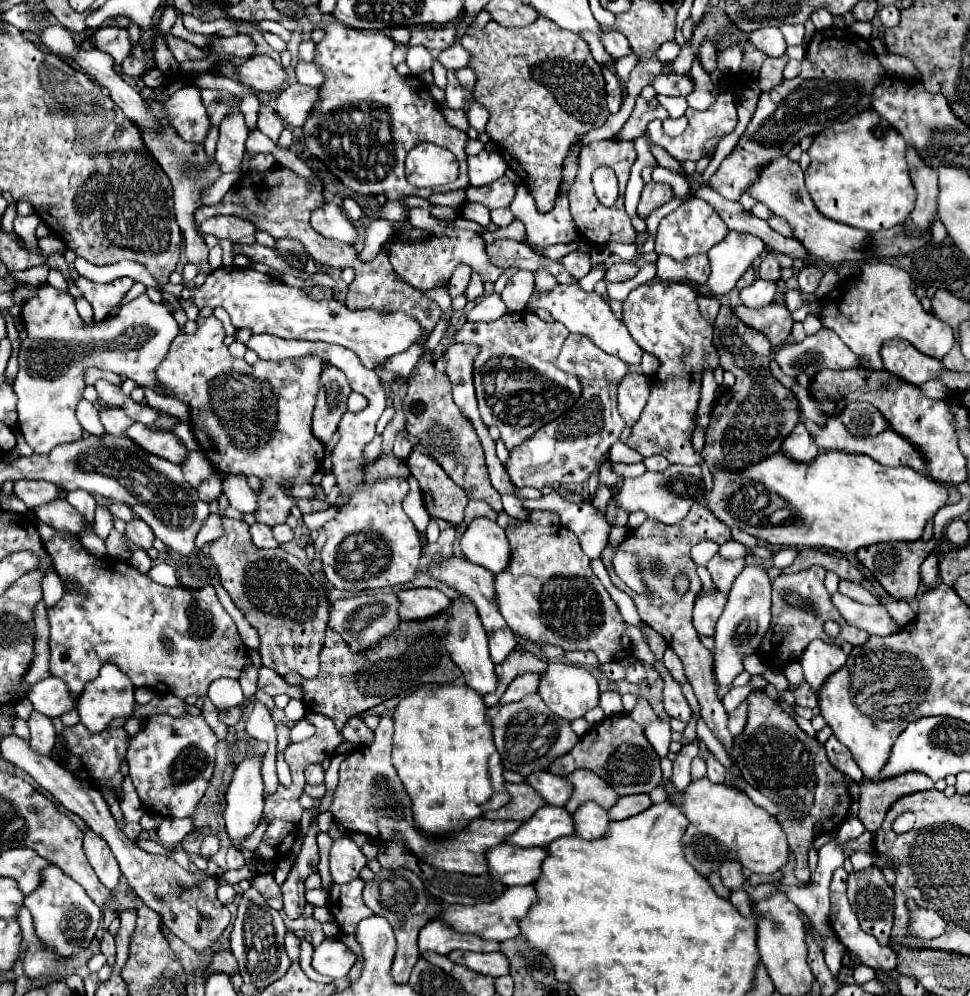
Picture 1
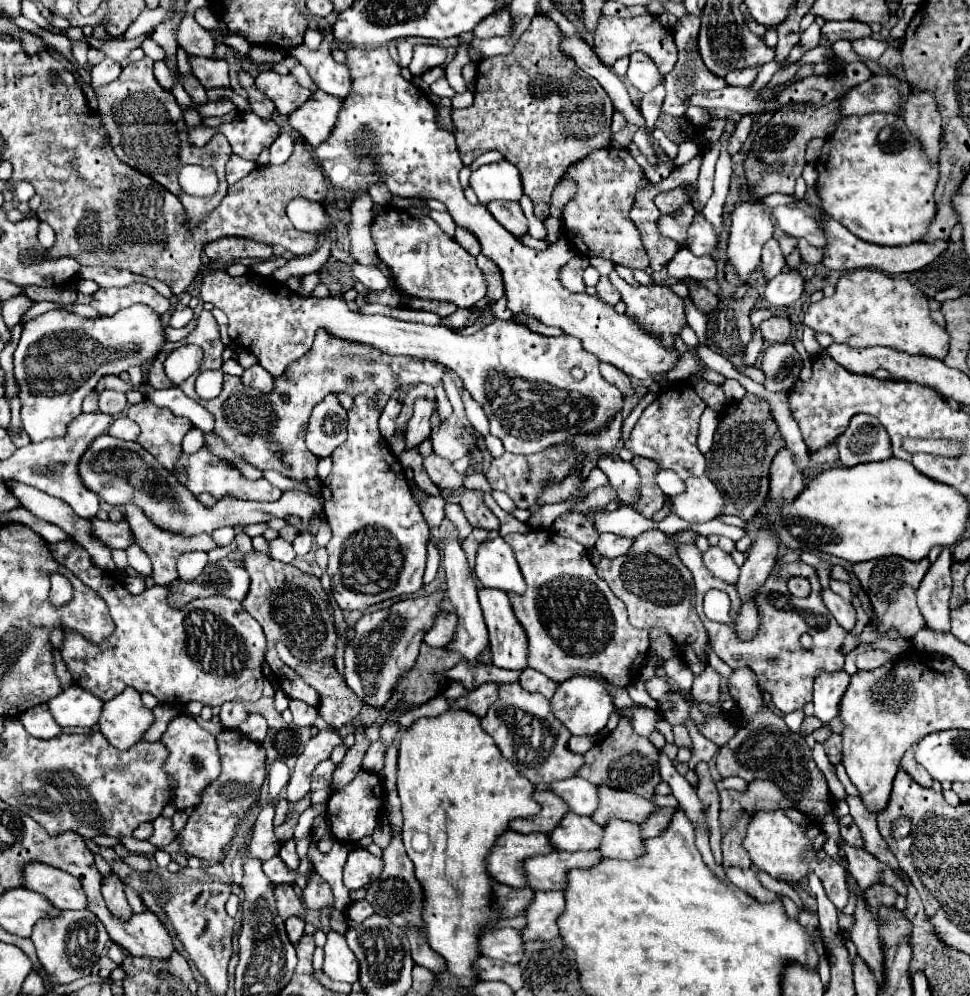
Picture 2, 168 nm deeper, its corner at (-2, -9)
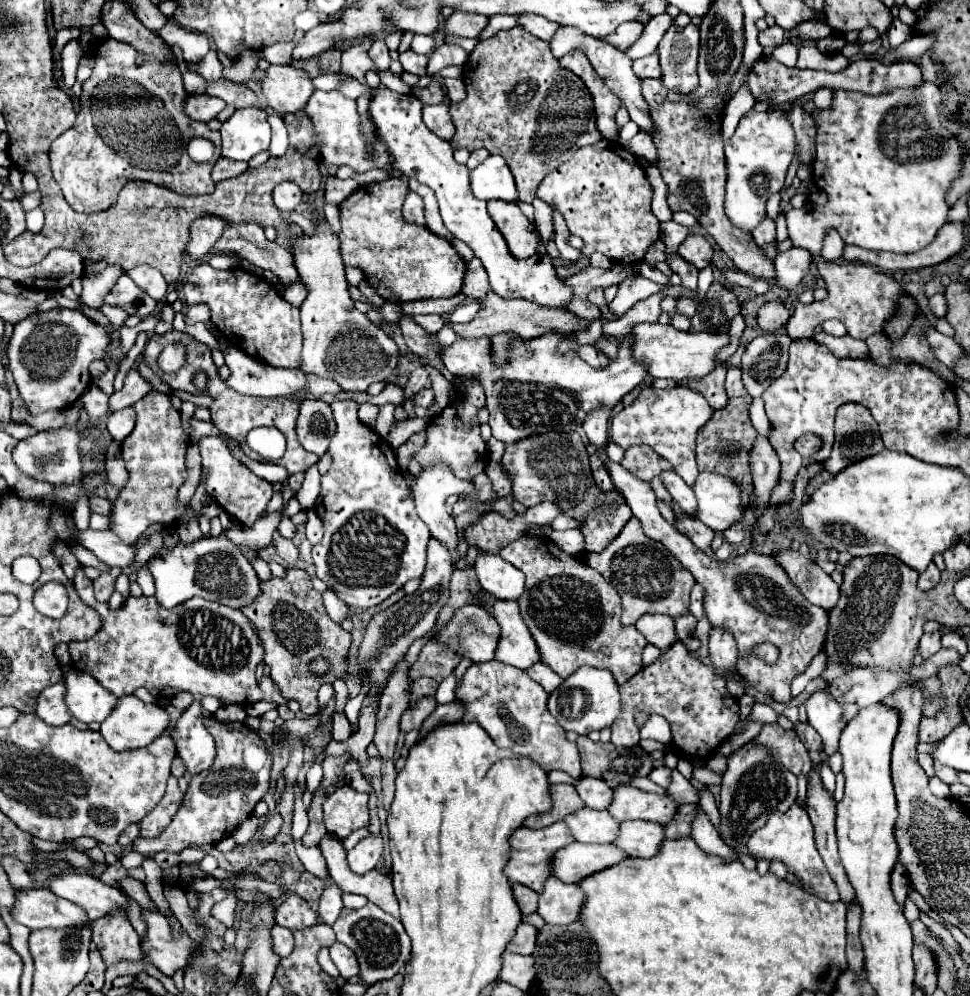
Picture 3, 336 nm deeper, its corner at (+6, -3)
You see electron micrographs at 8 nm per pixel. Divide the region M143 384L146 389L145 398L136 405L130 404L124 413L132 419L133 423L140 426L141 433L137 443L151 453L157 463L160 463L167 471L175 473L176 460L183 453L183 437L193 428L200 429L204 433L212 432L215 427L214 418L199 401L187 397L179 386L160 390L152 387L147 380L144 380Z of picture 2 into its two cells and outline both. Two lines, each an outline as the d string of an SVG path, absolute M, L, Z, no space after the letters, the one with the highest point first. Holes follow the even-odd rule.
M144 380L143 384L146 389L145 398L148 398L152 404L169 409L178 417L189 419L193 428L200 429L204 433L213 431L215 427L213 416L199 401L187 397L179 386L160 390L152 387L147 380Z
M143 398L138 404L130 404L125 410L125 415L132 419L133 423L140 426L141 433L137 443L144 447L148 453L156 458L157 463L165 467L170 473L175 473L176 460L180 458L182 452L183 437L193 429L192 422L184 417L178 417L169 409L158 407L152 404L148 398Z

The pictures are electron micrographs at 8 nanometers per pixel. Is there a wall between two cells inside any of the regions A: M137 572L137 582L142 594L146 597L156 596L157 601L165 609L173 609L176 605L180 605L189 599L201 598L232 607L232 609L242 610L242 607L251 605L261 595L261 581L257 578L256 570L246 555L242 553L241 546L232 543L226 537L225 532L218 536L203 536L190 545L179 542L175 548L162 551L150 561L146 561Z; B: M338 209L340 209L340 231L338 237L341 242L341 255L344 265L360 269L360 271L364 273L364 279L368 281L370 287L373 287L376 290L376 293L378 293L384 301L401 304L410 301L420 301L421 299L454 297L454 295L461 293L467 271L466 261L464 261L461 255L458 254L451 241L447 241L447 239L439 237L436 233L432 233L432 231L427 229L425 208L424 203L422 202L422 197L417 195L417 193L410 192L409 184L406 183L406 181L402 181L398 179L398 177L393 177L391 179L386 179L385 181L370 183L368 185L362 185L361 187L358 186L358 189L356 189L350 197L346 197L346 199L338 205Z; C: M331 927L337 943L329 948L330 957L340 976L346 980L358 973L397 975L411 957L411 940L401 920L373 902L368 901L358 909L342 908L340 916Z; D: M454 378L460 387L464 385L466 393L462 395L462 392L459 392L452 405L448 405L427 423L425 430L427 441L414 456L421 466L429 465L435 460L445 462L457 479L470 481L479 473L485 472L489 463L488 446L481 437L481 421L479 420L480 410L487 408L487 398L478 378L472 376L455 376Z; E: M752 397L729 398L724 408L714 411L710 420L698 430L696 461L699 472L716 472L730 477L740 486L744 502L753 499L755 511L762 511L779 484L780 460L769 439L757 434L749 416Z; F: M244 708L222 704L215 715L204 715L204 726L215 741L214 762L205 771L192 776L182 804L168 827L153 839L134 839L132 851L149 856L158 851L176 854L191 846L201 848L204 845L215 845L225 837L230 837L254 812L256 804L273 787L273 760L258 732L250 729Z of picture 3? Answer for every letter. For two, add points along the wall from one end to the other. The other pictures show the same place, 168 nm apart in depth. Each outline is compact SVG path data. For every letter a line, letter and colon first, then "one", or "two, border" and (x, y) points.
A: two, border (142, 568), (144, 567), (152, 577), (155, 595)
B: two, border (409, 191), (401, 207), (402, 218), (408, 223), (426, 227)
C: two, border (337, 942), (345, 944), (352, 950), (360, 972)
D: one
E: two, border (757, 434), (748, 453), (748, 464), (753, 485), (752, 498)
F: two, border (212, 716), (226, 722), (247, 721)

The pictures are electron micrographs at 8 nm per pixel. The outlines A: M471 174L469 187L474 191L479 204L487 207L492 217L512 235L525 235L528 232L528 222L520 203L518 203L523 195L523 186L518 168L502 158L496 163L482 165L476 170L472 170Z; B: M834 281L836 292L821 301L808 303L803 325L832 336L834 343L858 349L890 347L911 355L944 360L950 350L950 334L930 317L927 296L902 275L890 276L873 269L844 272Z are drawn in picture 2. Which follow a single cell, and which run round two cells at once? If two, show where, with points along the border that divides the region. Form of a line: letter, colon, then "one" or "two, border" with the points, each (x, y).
A: two, border (518, 201), (495, 199), (484, 205)
B: one

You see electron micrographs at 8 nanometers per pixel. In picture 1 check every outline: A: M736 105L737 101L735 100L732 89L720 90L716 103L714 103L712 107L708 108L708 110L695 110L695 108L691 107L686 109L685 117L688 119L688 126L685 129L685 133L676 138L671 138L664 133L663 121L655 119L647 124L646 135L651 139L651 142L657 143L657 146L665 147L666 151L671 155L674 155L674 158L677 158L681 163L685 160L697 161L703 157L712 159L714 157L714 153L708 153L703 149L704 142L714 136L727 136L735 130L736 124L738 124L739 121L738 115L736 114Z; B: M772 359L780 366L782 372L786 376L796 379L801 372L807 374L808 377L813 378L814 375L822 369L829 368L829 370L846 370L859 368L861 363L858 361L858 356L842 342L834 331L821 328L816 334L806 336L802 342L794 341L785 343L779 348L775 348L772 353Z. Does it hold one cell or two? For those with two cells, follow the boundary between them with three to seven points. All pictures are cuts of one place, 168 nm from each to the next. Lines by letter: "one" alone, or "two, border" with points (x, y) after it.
A: one
B: one

